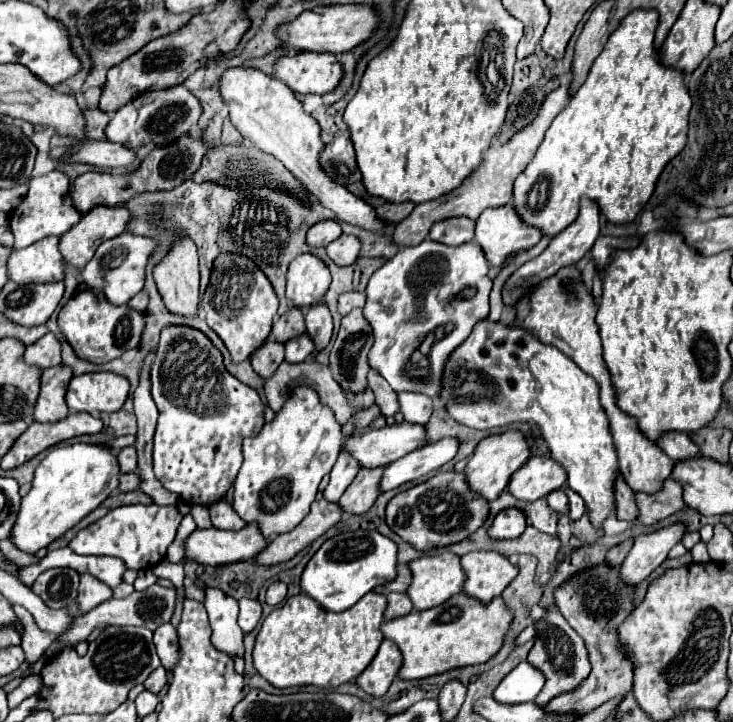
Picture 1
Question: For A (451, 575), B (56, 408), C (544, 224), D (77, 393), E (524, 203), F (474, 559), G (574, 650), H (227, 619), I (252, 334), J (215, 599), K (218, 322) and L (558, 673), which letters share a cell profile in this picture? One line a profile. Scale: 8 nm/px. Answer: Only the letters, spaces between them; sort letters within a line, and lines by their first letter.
A
B
C E
D
F
G L
H J
I K

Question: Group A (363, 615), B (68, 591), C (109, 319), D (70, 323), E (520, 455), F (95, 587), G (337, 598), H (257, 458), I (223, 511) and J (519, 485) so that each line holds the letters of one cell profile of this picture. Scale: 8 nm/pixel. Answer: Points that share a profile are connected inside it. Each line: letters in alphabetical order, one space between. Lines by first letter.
A
B
C D
E
F
G
H
I
J

